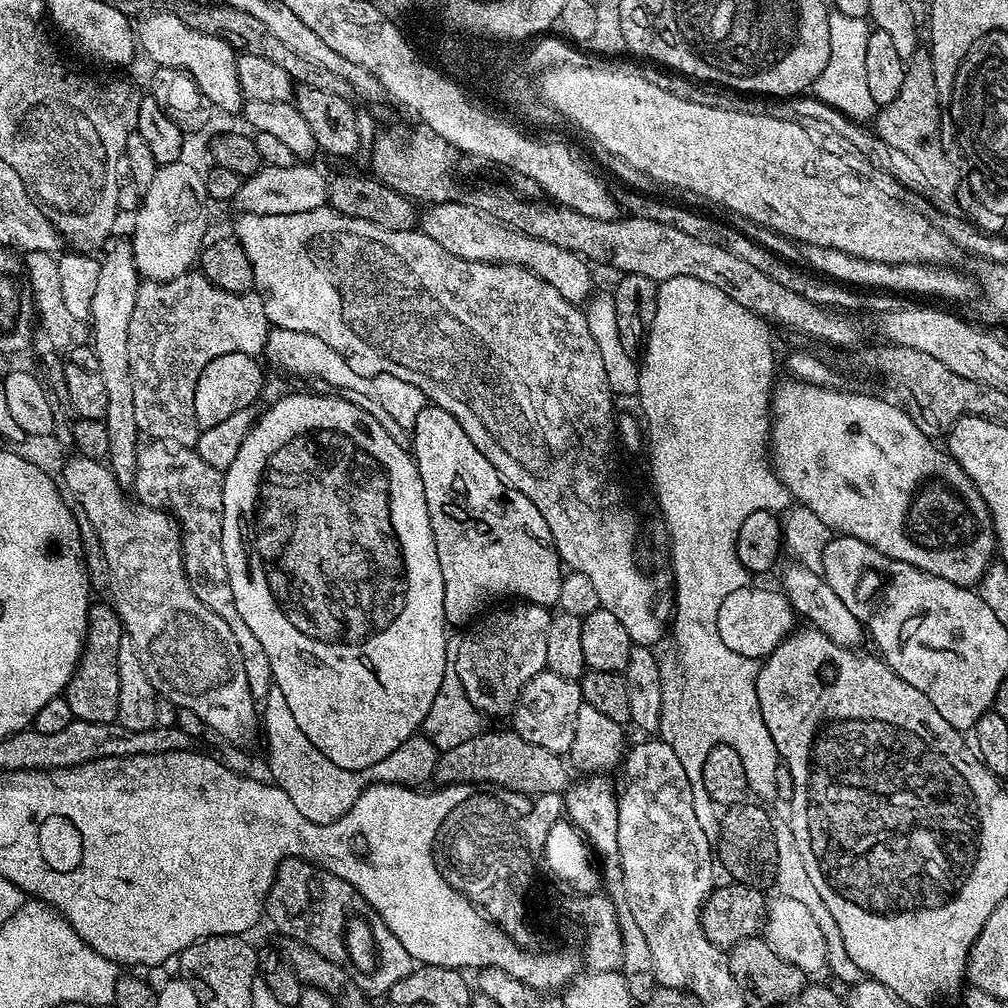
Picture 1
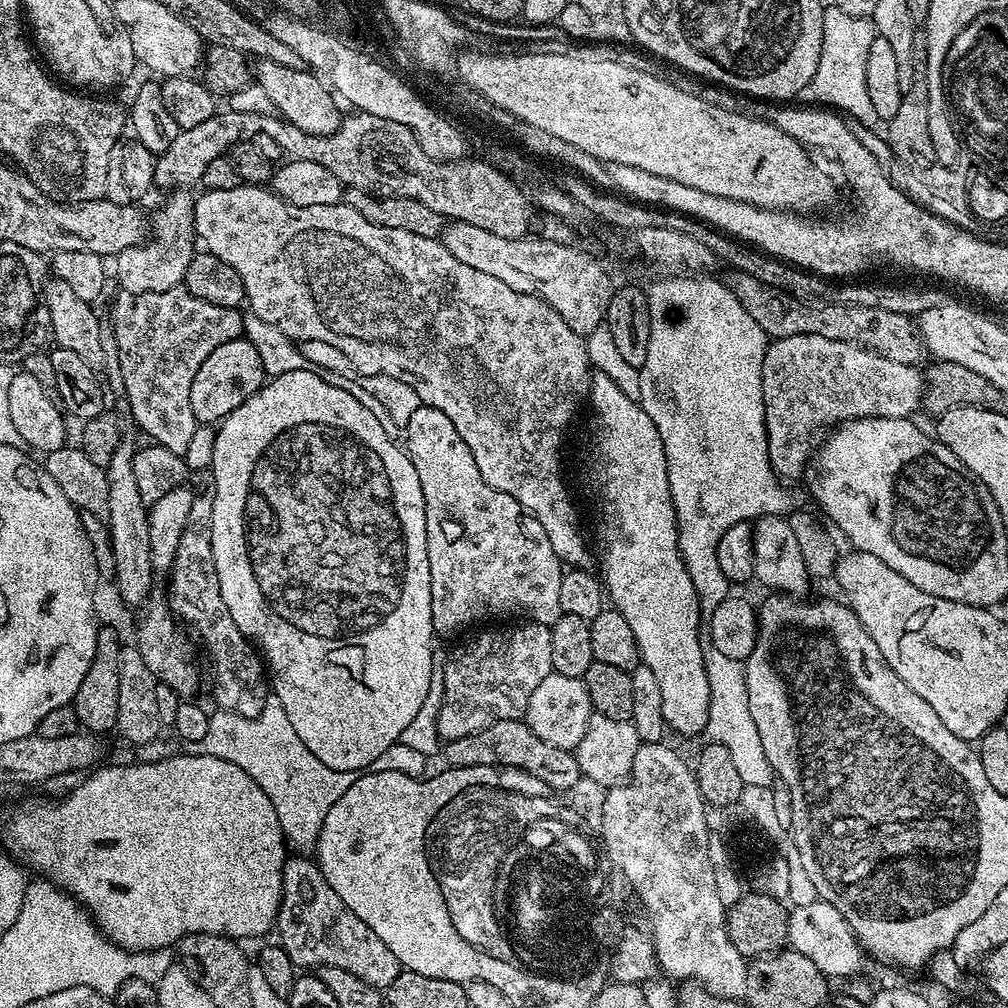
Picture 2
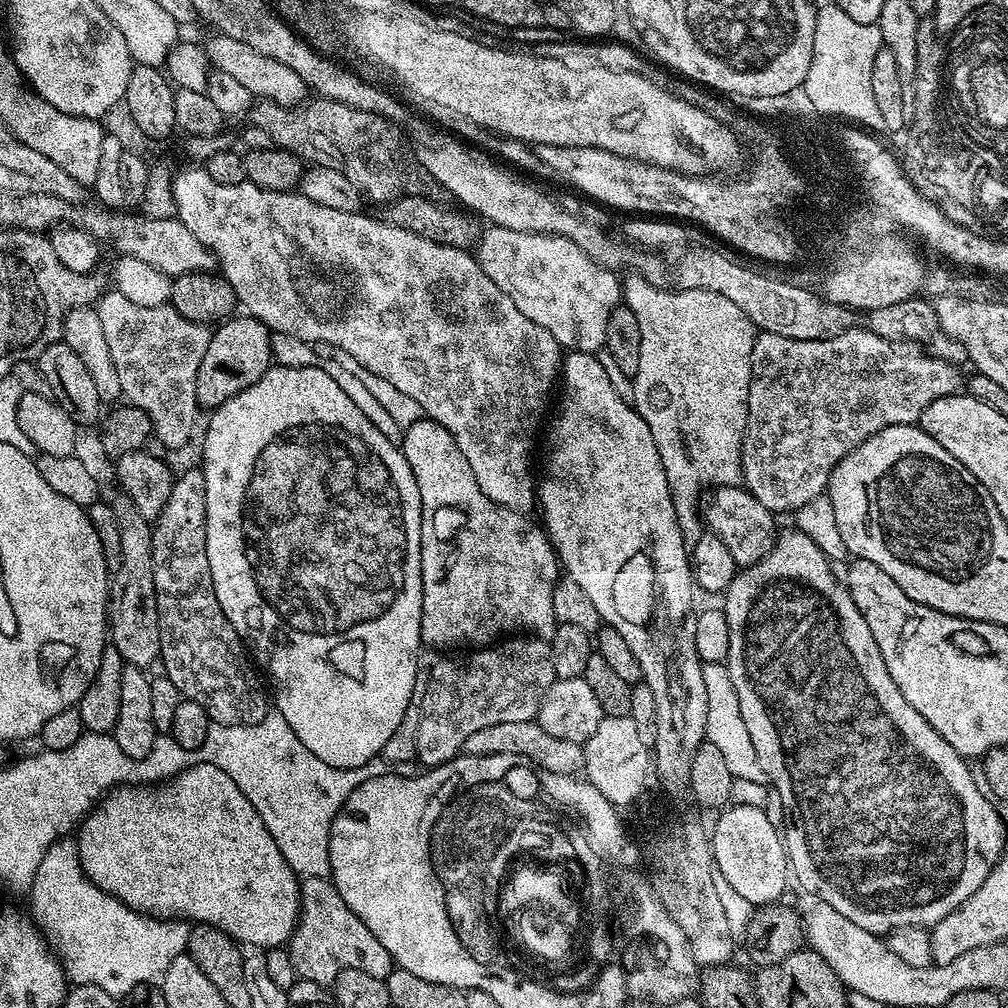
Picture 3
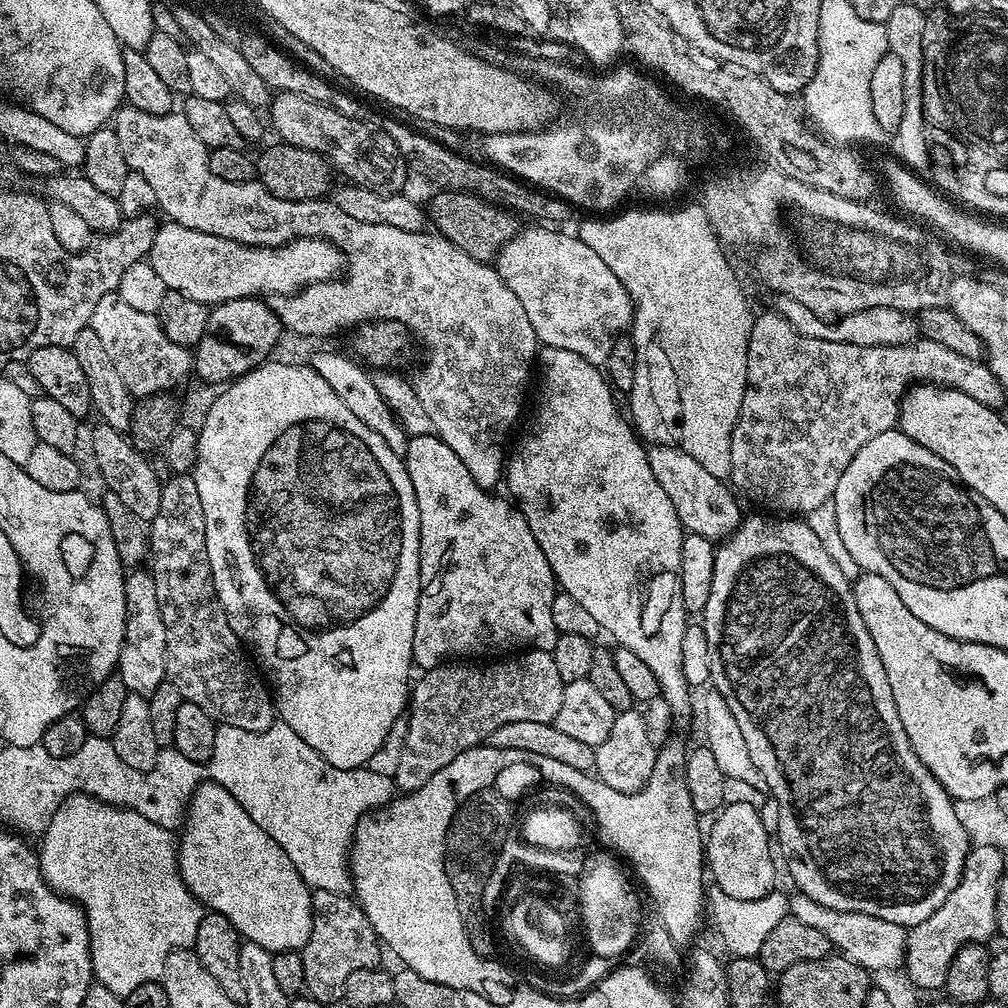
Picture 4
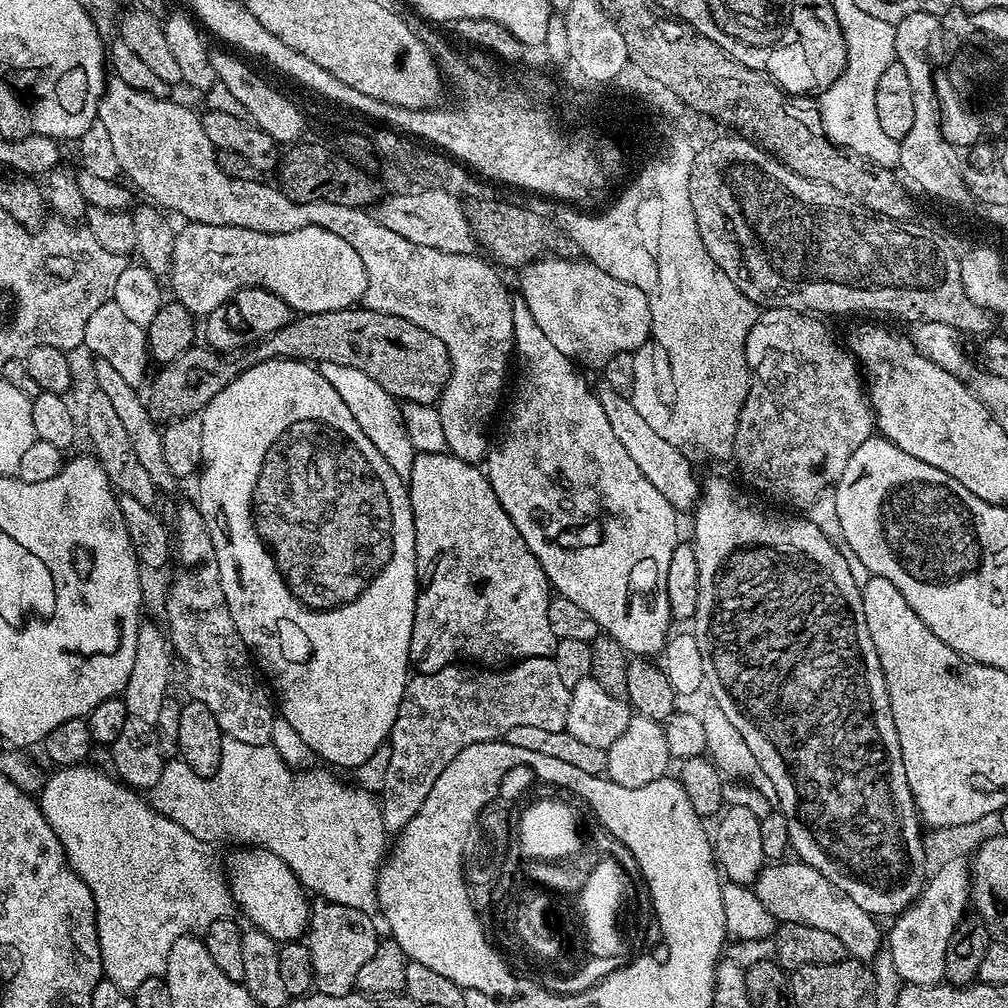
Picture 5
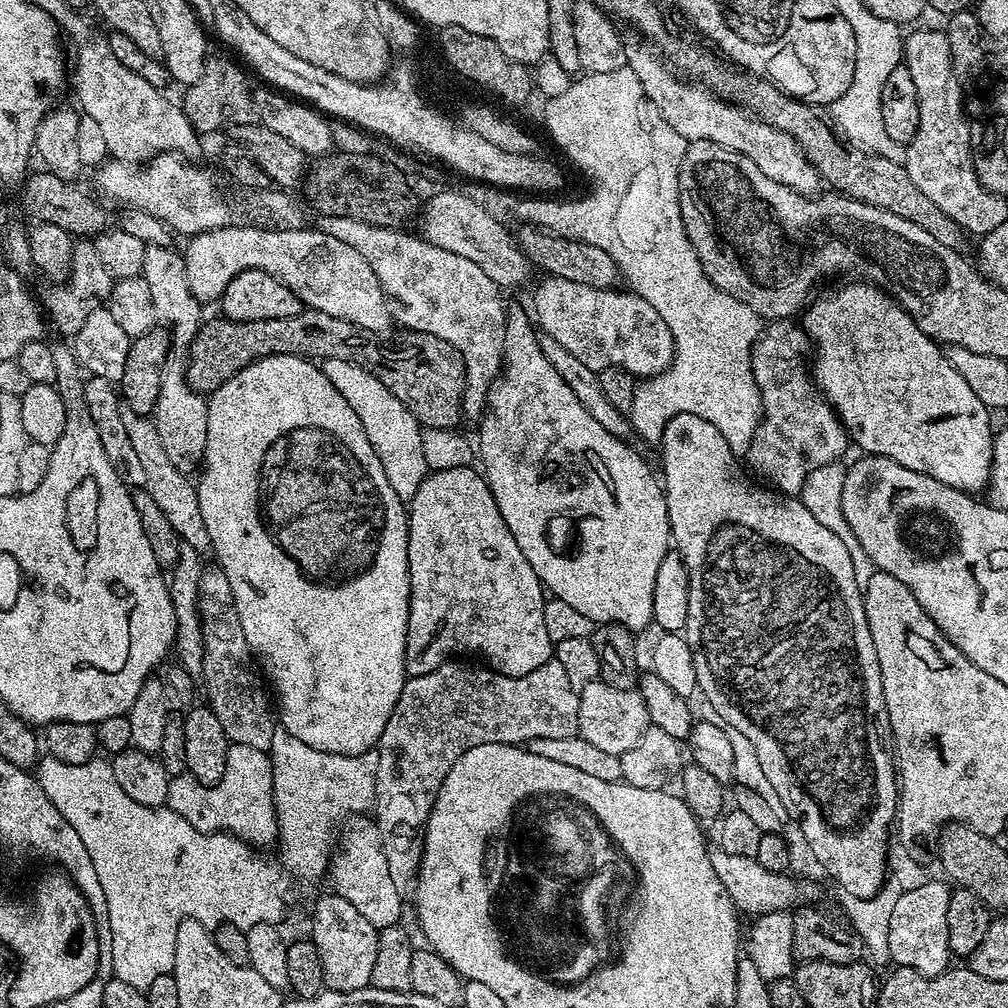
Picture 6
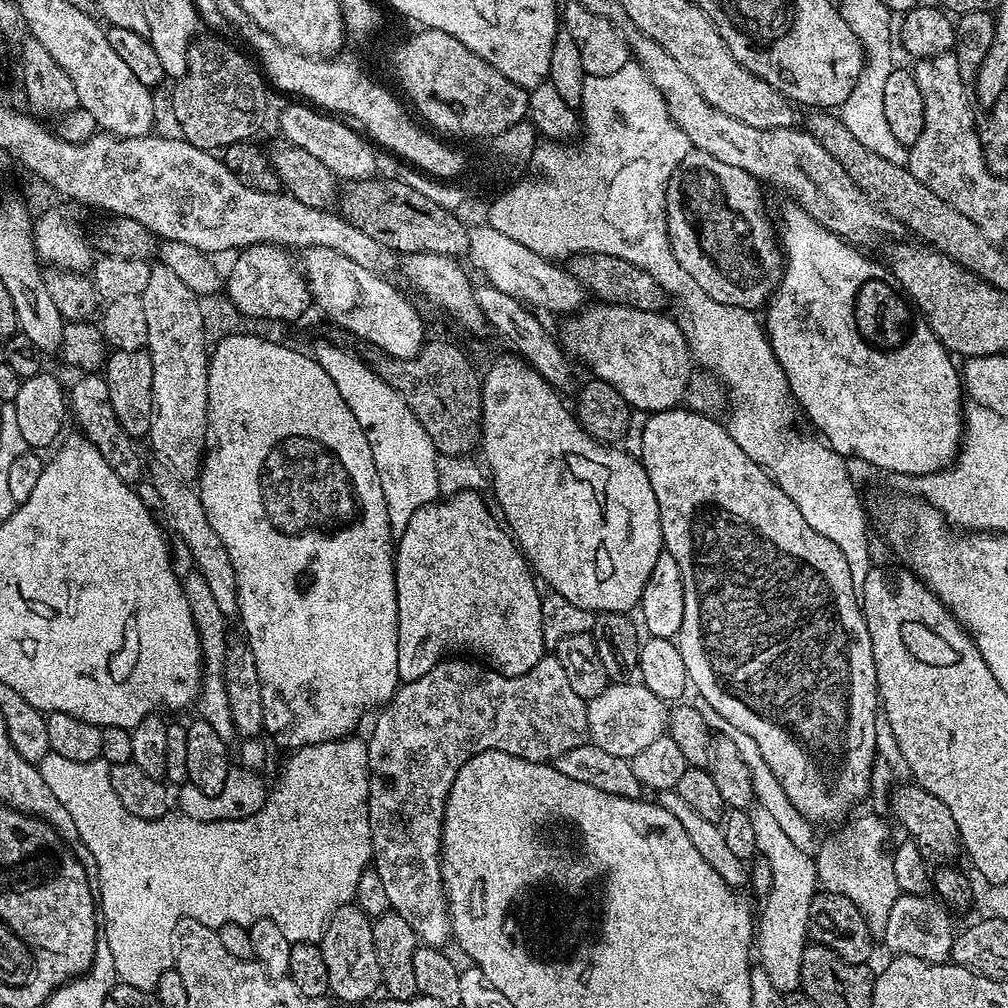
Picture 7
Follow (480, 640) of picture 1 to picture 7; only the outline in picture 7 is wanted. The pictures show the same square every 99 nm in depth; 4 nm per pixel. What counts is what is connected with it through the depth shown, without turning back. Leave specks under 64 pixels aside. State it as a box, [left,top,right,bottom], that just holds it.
[366,654,589,946]

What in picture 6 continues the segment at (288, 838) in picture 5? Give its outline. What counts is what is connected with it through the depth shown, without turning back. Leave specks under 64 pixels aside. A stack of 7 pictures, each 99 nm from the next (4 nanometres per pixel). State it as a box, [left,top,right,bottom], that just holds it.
[166,743,404,930]

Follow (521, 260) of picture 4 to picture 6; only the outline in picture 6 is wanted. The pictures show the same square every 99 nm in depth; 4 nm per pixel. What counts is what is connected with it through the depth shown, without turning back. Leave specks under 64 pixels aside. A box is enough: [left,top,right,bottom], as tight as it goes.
[532,275,672,378]

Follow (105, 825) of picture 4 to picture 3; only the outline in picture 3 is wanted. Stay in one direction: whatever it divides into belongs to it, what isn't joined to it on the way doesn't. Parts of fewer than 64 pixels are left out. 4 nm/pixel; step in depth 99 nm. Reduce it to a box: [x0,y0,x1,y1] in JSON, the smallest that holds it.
[30,838,189,998]

